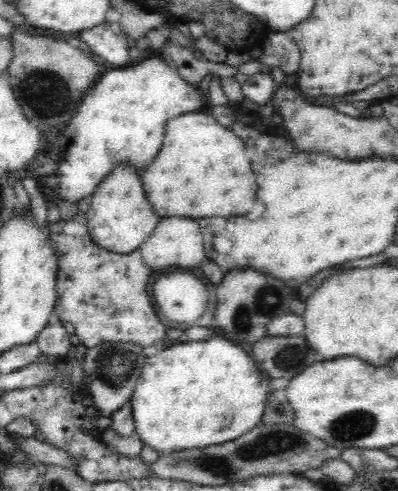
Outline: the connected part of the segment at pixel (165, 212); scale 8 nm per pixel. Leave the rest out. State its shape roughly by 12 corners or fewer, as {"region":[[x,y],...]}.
{"region":[[210,115],[171,119],[139,171],[159,219],[245,215],[258,182]]}

